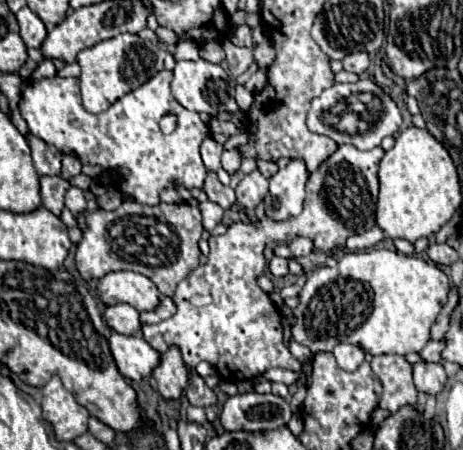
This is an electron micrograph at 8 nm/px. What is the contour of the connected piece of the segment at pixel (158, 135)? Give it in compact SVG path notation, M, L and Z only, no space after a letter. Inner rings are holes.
M162 70L136 90L128 92L106 112L90 114L82 106L78 78L42 78L26 82L18 108L22 118L28 122L32 136L42 138L64 154L76 154L82 164L98 164L107 171L126 166L130 176L120 180L118 190L126 199L152 206L160 202L160 192L166 186L172 186L174 180L186 188L202 188L206 178L206 168L202 166L198 148L210 134L208 124L204 124L198 114L174 102L170 80L172 72ZM166 112L178 116L178 126L170 136L164 136L158 128L158 120Z

